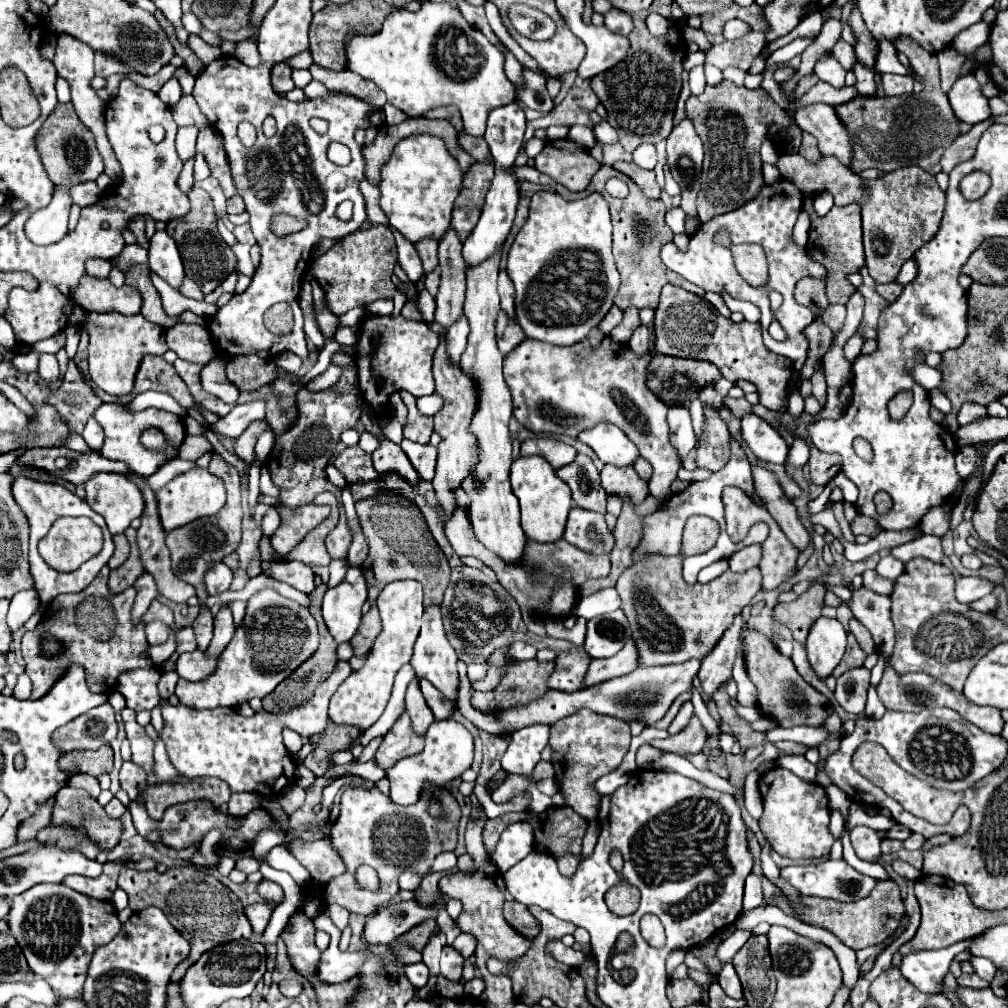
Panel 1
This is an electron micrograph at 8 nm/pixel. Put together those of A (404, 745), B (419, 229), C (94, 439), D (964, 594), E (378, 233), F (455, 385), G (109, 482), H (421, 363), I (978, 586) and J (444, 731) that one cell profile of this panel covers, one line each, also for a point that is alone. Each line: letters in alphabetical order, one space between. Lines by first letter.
A
B
C
D I
E
F
G
H
J

